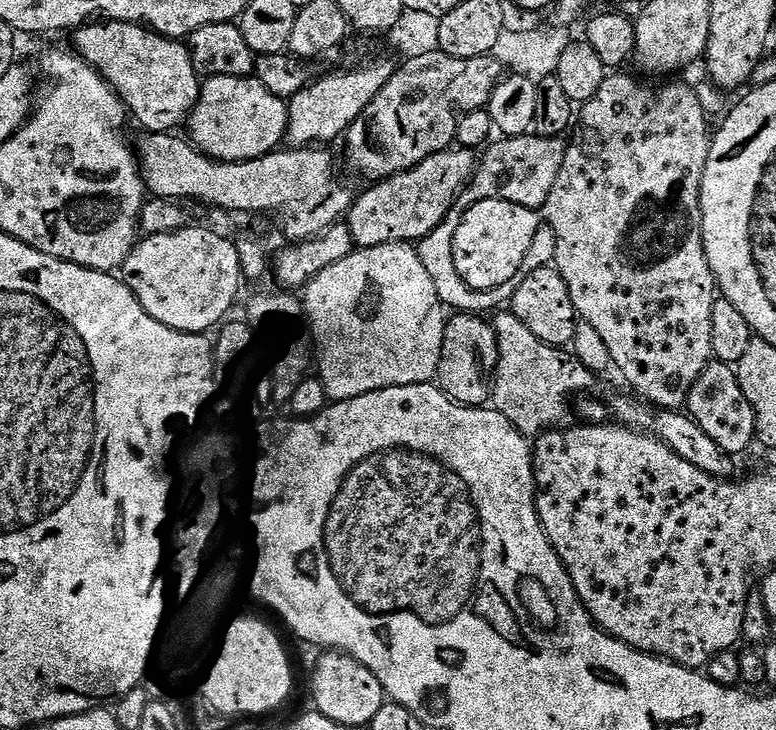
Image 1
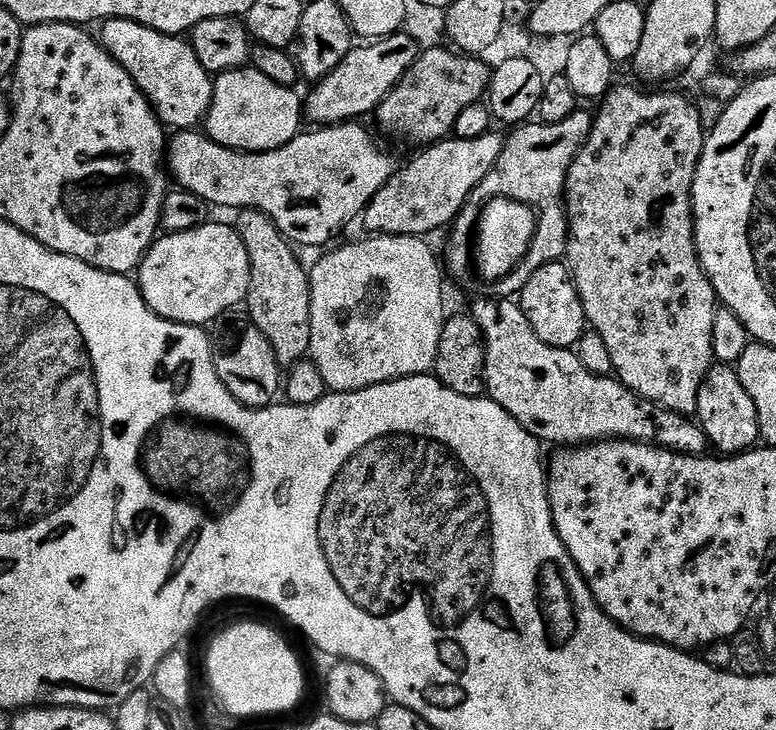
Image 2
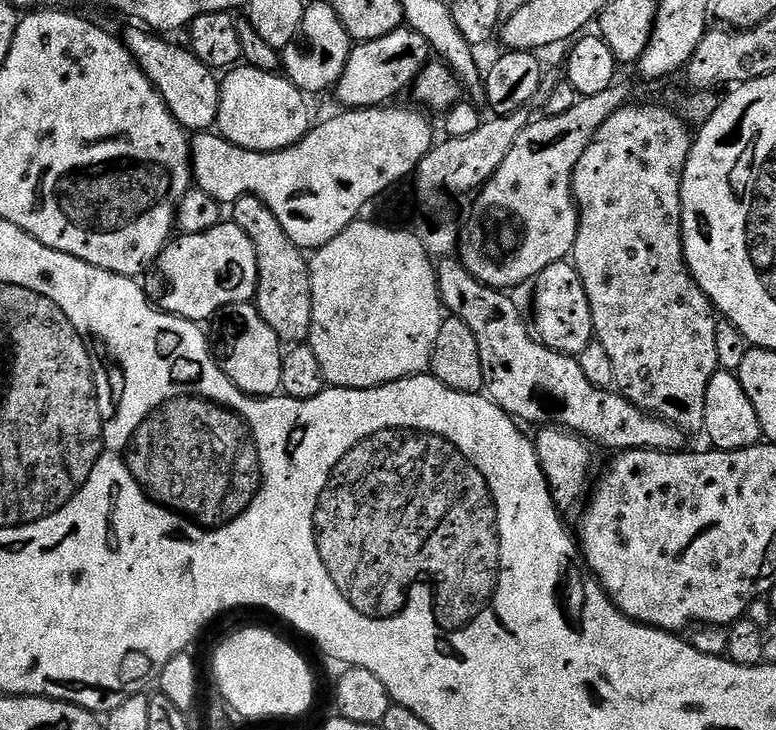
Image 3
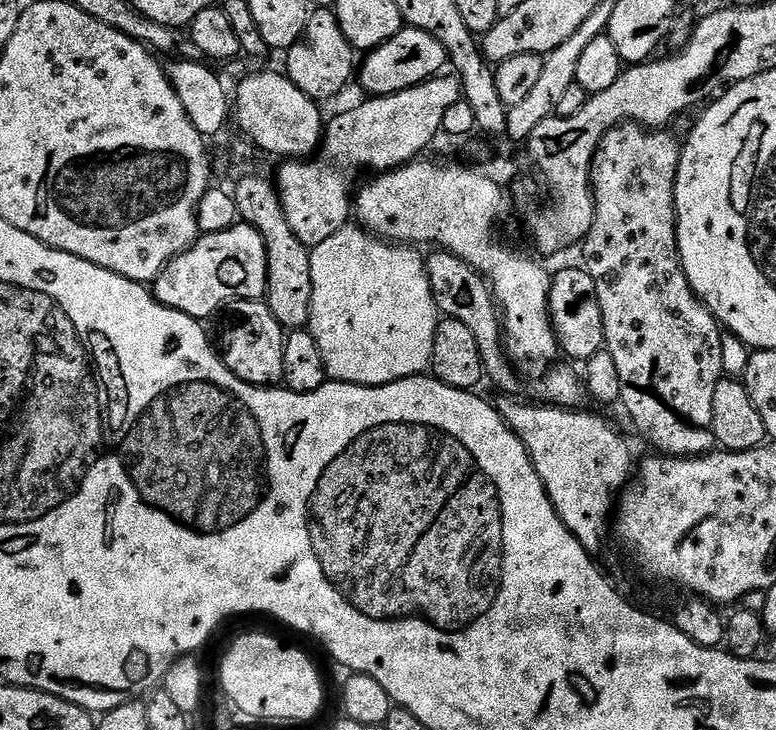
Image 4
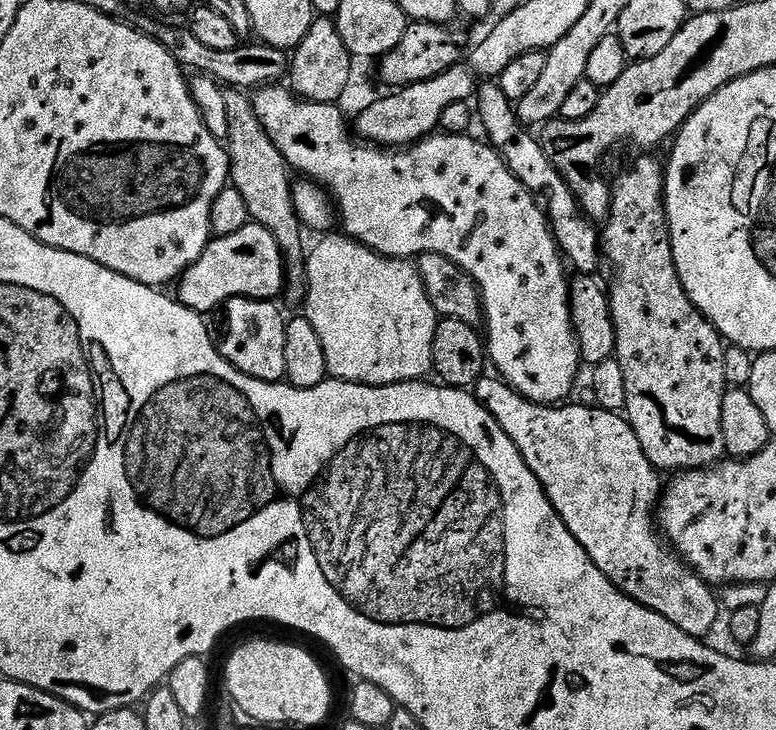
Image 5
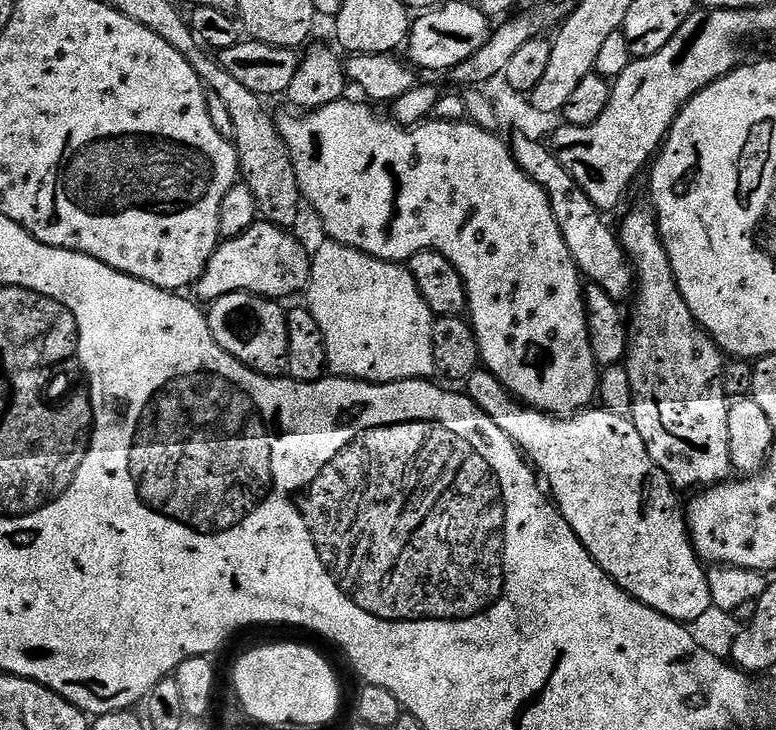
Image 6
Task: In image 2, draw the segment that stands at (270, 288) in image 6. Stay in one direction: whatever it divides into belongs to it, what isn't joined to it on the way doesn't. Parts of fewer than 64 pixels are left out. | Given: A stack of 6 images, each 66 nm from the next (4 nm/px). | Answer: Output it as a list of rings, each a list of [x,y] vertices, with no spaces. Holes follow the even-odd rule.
[[[209,222],[194,230],[161,235],[138,269],[140,296],[155,316],[176,324],[208,326],[245,303],[250,286],[250,258],[231,223]]]

